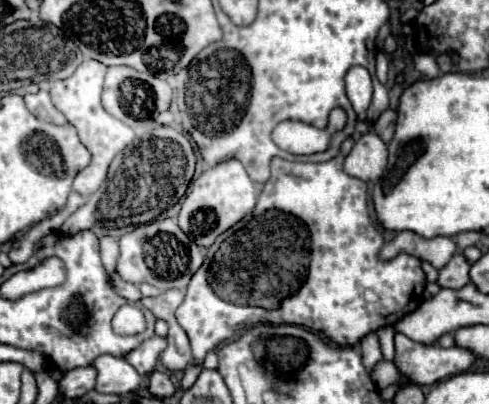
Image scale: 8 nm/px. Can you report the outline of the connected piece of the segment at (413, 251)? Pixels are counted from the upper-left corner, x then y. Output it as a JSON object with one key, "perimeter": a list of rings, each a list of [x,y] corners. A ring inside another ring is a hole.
{"perimeter":[[[401,231],[393,241],[383,245],[381,259],[391,259],[403,251],[417,259],[429,261],[435,269],[441,269],[457,253],[457,243],[455,237],[439,235],[433,239],[425,239],[413,231]]]}

